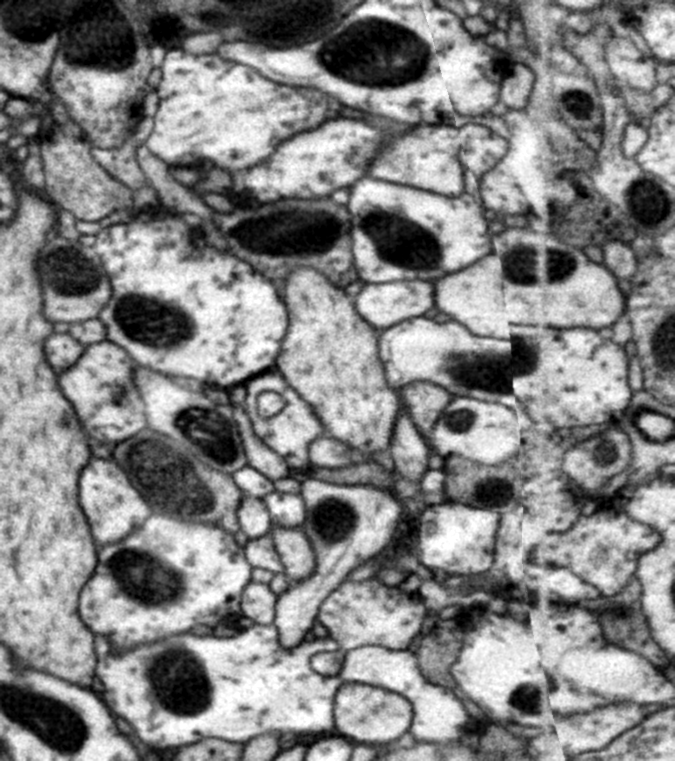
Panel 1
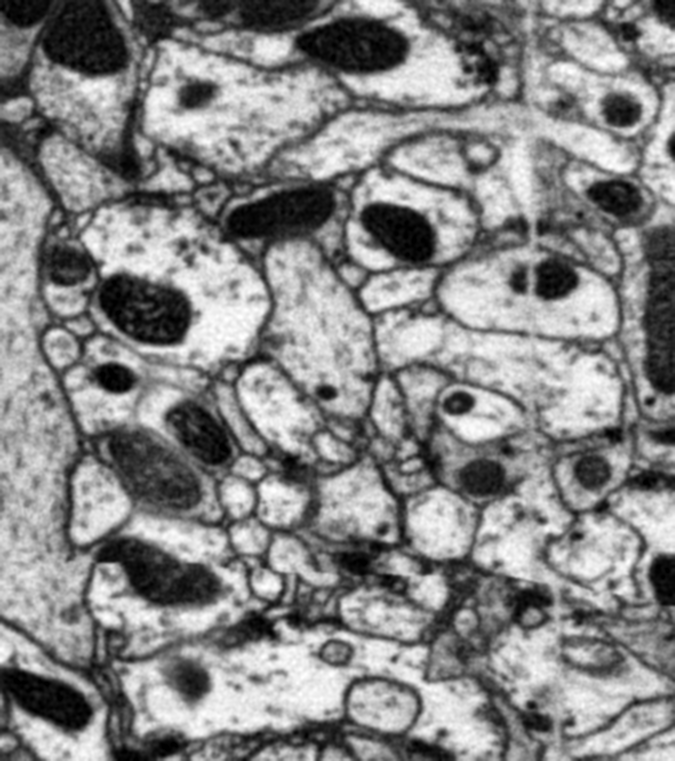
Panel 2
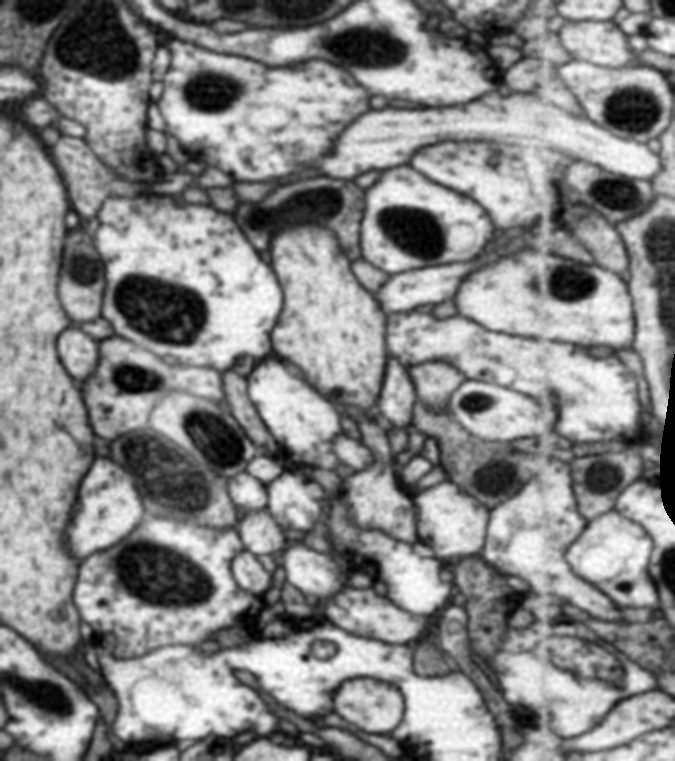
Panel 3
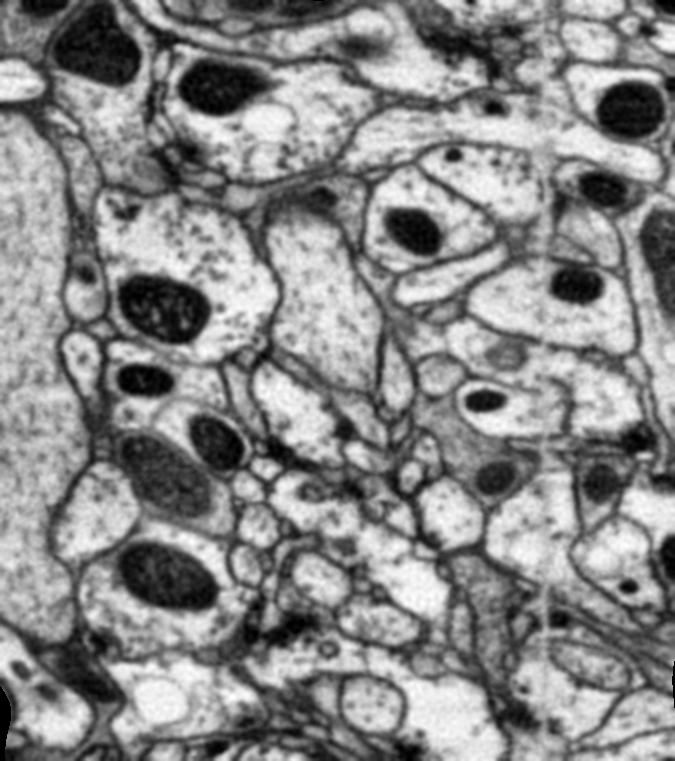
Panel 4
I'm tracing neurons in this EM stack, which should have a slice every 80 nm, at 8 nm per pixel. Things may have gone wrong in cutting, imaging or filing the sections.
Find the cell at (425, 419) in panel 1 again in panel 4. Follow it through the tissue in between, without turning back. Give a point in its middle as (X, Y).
(435, 377)

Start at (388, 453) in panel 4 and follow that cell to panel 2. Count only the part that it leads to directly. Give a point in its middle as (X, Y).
(330, 450)

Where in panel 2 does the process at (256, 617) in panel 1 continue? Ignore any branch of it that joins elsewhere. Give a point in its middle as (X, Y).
(266, 585)

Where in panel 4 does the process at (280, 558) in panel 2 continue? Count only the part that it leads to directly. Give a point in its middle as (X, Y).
(315, 577)

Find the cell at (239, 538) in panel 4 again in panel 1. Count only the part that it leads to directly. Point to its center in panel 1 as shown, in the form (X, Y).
(260, 552)

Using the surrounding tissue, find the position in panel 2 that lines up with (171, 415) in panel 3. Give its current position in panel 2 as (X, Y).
(159, 414)

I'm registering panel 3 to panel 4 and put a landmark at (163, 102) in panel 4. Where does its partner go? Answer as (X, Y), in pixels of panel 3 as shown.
(163, 102)

